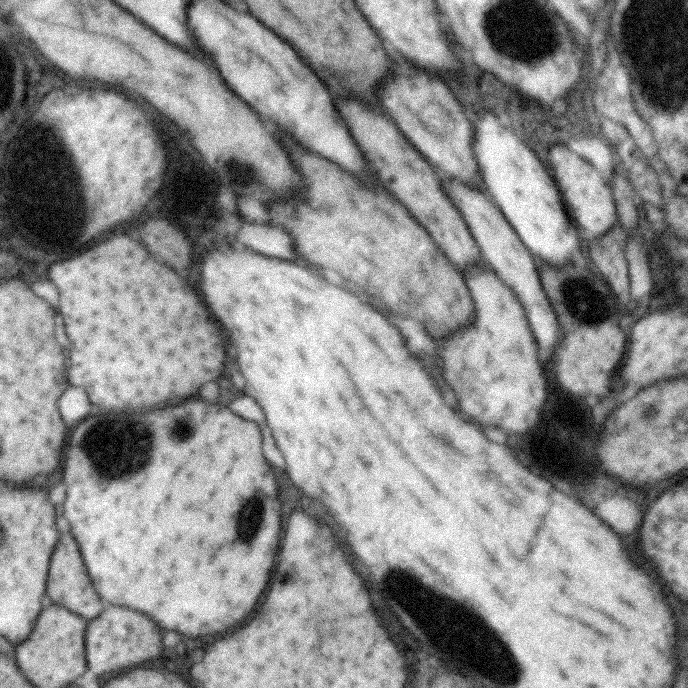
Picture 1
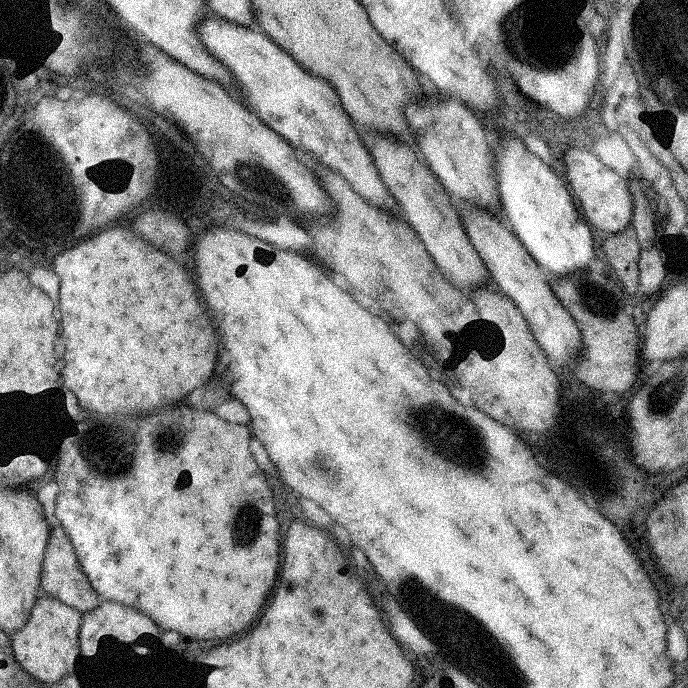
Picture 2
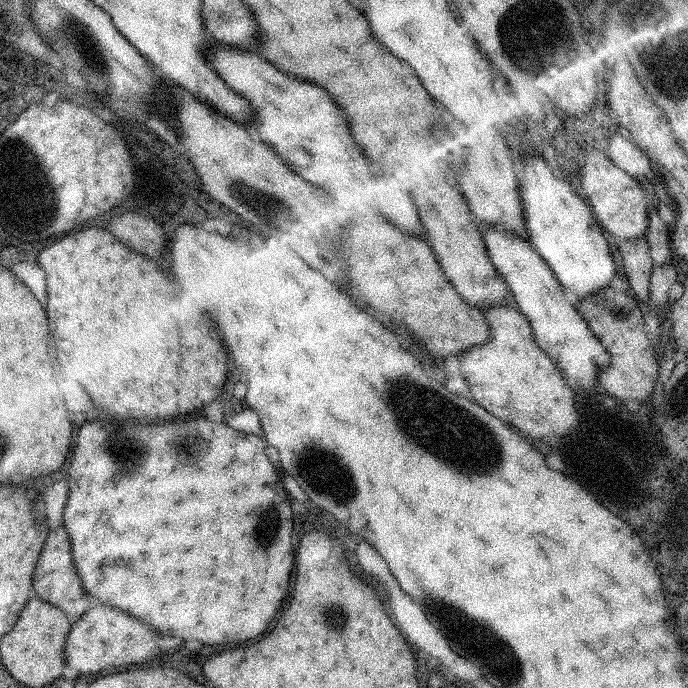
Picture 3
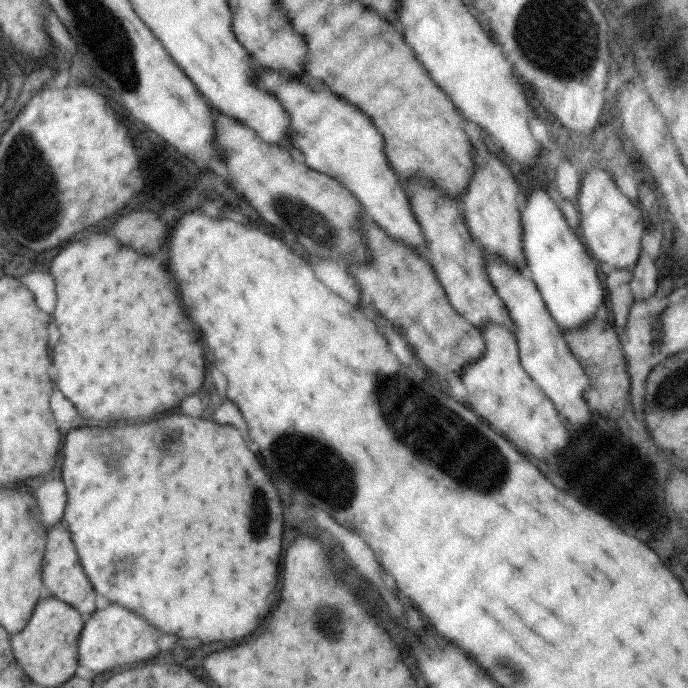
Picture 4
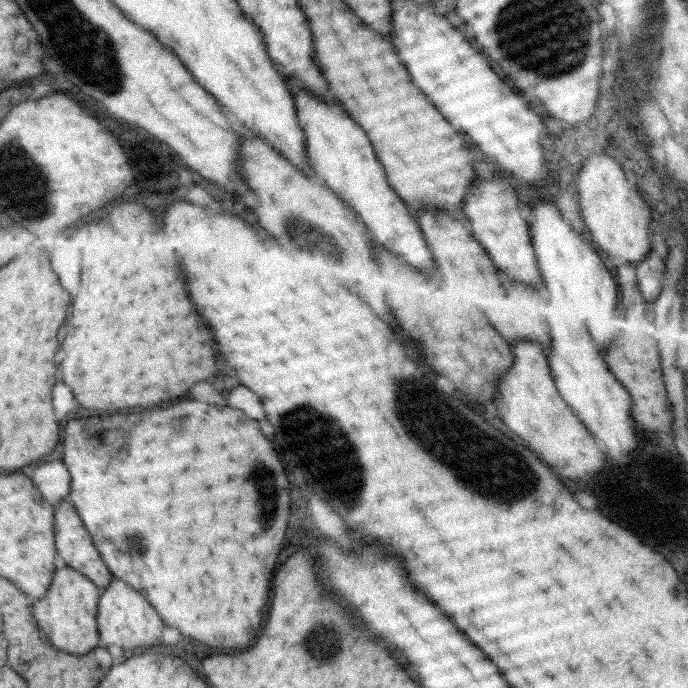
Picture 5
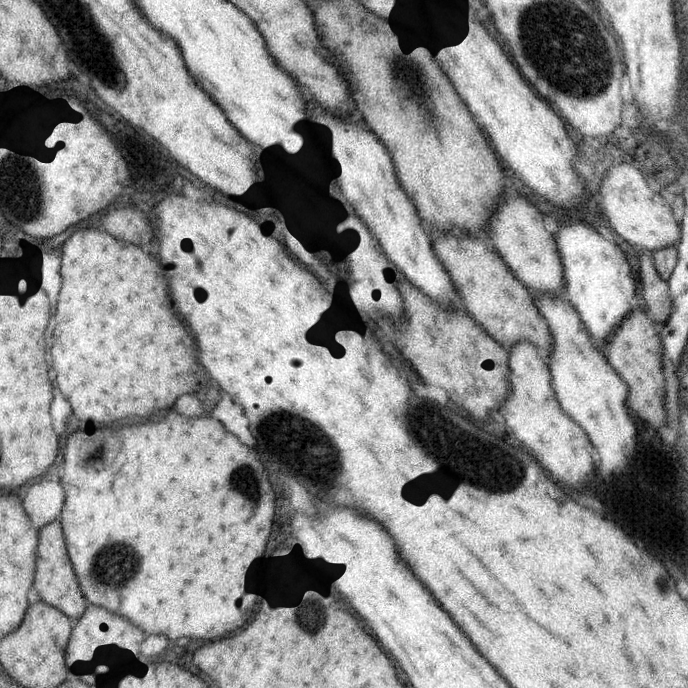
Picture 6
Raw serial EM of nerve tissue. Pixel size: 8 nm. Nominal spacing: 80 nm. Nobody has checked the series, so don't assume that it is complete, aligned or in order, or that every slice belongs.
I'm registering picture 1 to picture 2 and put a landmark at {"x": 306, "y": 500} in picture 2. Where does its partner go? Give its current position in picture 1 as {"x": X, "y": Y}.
{"x": 306, "y": 494}

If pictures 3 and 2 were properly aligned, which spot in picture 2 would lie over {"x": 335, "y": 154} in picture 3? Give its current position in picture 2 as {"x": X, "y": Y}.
{"x": 346, "y": 143}

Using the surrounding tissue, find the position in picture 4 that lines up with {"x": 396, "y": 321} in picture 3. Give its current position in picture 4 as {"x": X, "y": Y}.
{"x": 387, "y": 317}

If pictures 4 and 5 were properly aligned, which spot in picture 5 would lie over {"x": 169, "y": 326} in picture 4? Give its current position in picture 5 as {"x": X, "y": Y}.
{"x": 183, "y": 318}

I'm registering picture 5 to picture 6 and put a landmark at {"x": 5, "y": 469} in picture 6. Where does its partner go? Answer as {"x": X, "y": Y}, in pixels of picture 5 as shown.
{"x": 9, "y": 453}

